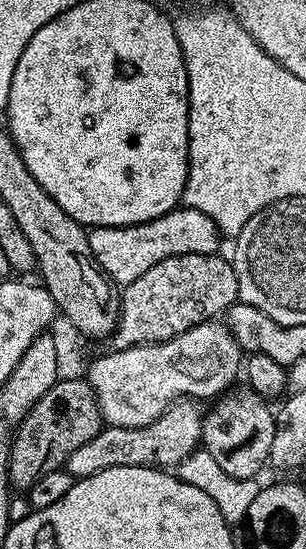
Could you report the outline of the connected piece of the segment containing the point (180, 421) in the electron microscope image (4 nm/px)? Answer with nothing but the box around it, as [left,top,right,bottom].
[65,400,204,479]

